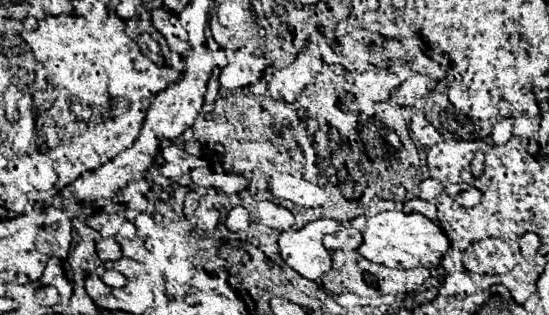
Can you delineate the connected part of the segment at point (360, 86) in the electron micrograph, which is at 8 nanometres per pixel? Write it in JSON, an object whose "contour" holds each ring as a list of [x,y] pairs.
{"contour":[[[359,72],[355,74],[355,88],[367,100],[387,100],[391,90],[399,86],[397,74],[377,74],[377,72]]]}

